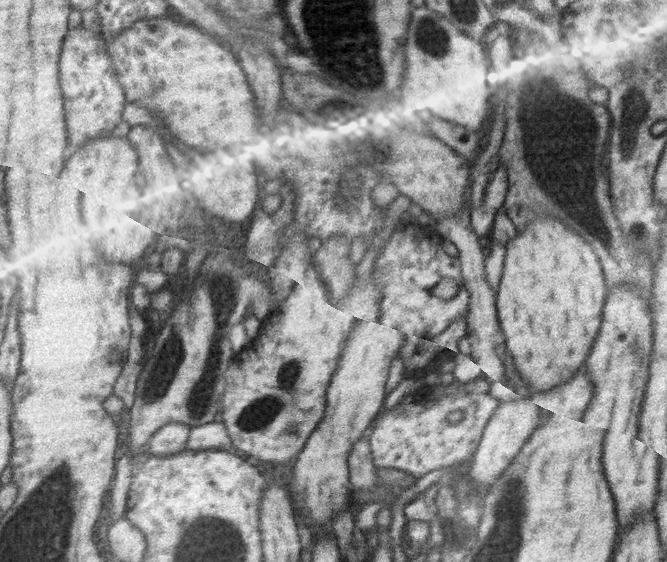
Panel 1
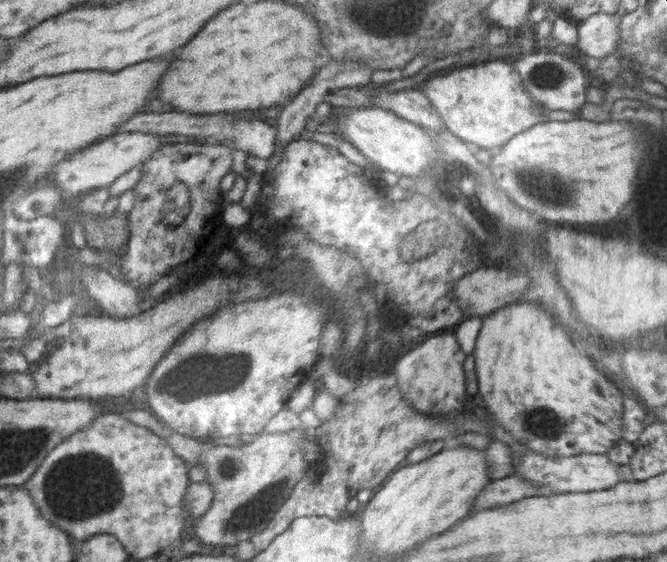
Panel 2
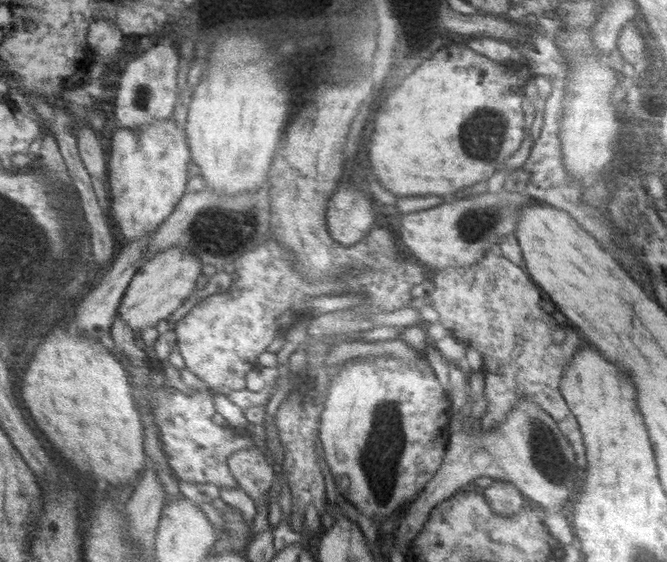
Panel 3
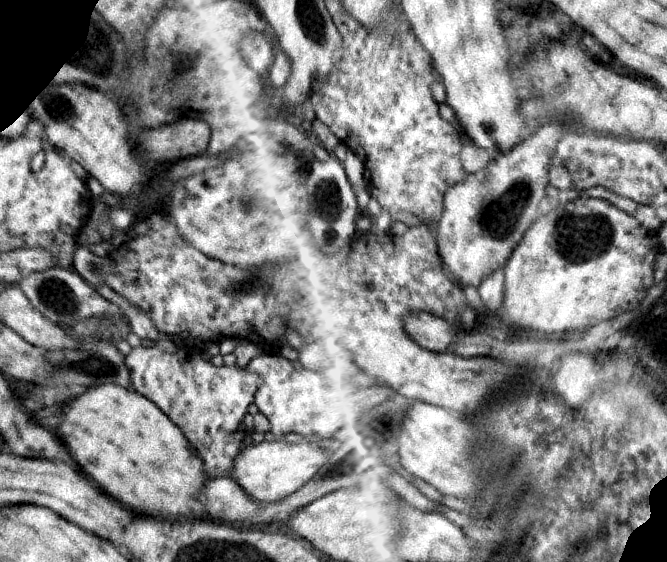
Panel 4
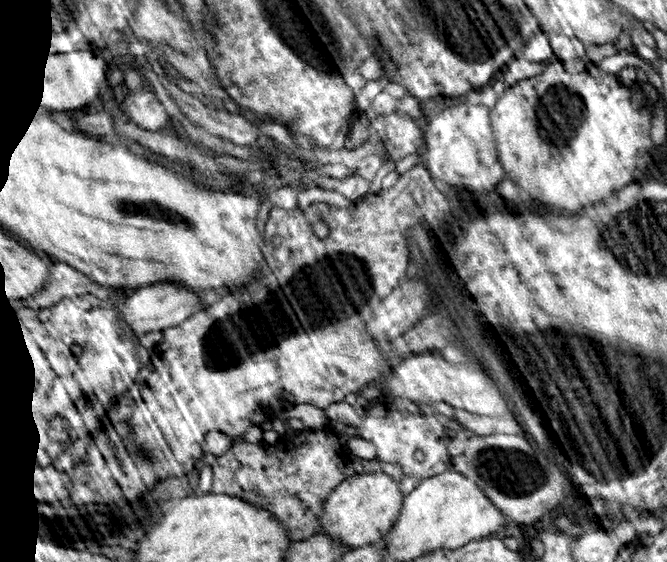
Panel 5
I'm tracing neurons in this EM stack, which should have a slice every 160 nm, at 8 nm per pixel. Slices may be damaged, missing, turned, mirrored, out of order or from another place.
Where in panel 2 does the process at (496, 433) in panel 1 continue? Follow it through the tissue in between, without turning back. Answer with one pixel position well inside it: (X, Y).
(96, 166)

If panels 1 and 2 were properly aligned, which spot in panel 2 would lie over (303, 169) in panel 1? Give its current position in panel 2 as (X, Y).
(446, 283)

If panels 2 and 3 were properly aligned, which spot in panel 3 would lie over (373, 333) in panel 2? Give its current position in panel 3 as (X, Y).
(387, 294)

